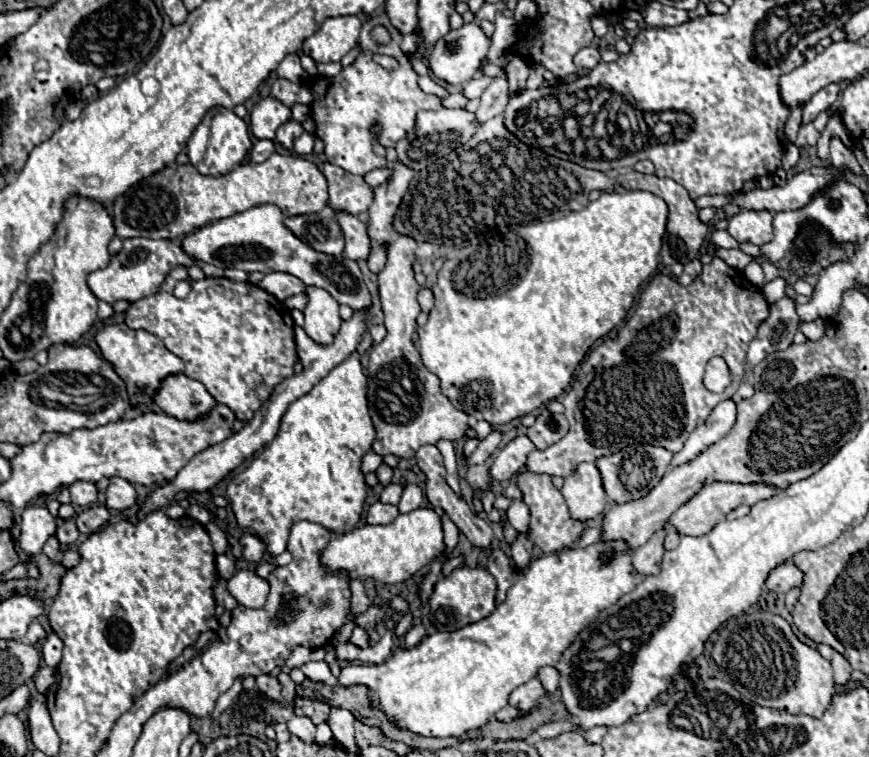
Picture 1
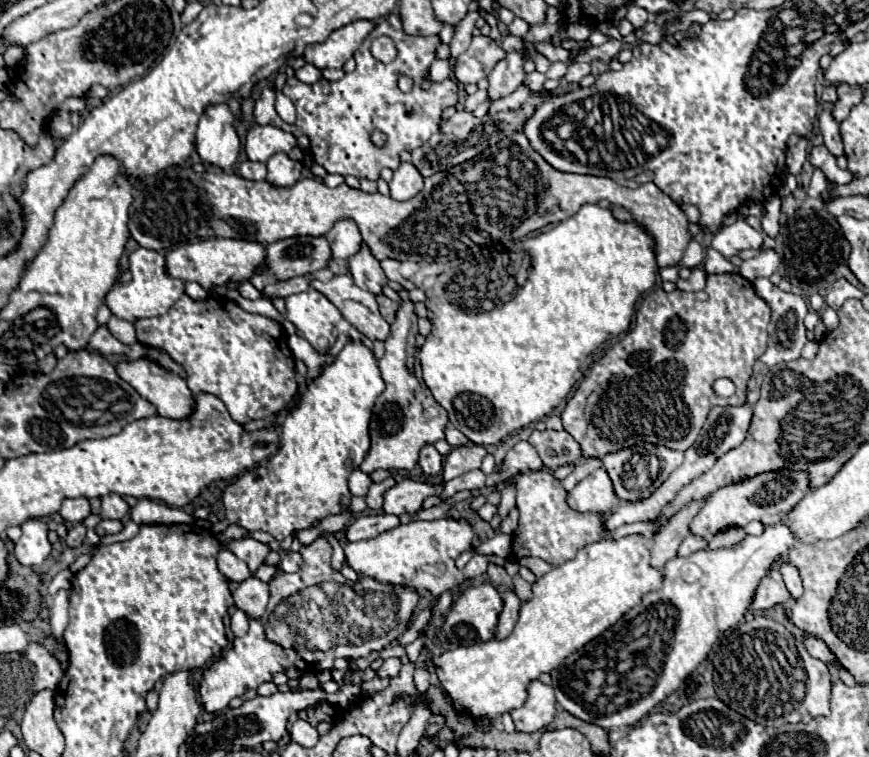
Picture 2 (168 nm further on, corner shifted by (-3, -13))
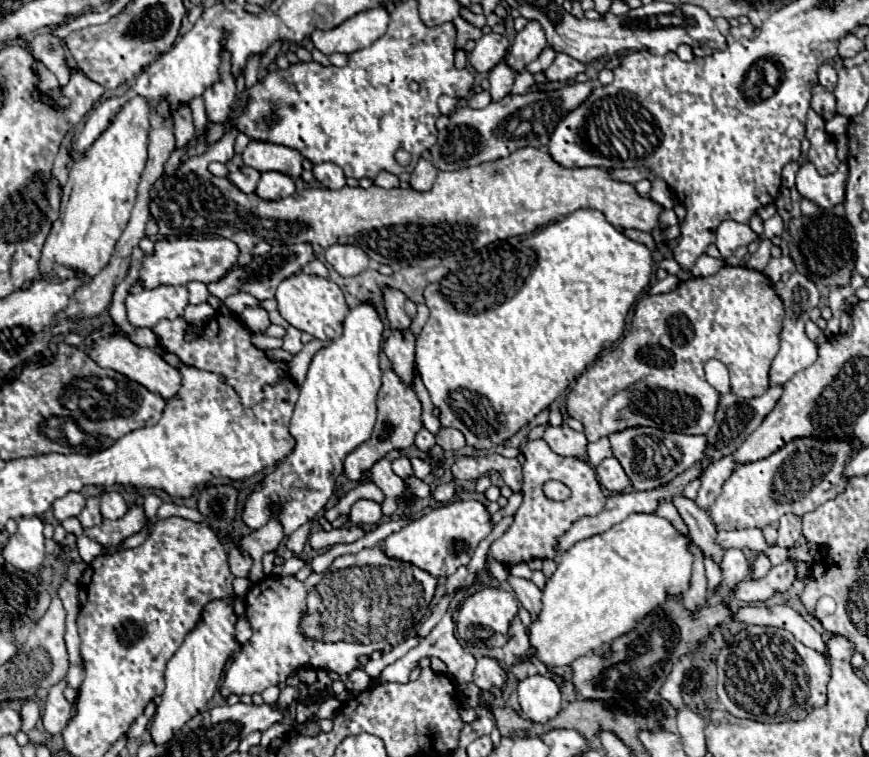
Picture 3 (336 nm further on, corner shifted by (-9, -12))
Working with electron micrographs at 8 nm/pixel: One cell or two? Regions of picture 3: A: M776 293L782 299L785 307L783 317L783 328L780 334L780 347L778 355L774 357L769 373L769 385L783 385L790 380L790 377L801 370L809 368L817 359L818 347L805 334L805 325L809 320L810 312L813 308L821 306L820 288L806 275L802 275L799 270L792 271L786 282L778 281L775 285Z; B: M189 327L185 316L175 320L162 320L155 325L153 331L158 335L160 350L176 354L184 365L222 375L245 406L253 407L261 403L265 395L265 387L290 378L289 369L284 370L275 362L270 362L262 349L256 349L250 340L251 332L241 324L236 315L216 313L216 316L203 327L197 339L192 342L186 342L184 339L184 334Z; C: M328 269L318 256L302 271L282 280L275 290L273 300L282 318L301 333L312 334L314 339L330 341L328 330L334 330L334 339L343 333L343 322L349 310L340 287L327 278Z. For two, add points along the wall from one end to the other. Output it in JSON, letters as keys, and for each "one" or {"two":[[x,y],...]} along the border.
{"A":"one","B":"one","C":{"two":[[302,269],[304,272],[314,273],[326,278]]}}

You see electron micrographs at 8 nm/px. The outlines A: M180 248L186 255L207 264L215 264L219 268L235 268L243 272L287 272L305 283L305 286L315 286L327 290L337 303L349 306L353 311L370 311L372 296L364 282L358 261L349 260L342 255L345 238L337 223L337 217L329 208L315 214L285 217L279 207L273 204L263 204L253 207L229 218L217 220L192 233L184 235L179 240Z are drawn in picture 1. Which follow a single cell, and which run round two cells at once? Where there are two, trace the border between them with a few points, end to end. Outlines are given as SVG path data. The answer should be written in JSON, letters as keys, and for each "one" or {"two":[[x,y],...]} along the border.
{"A":{"two":[[285,217],[282,223],[302,242],[316,251],[322,251],[330,255],[341,255]]}}

